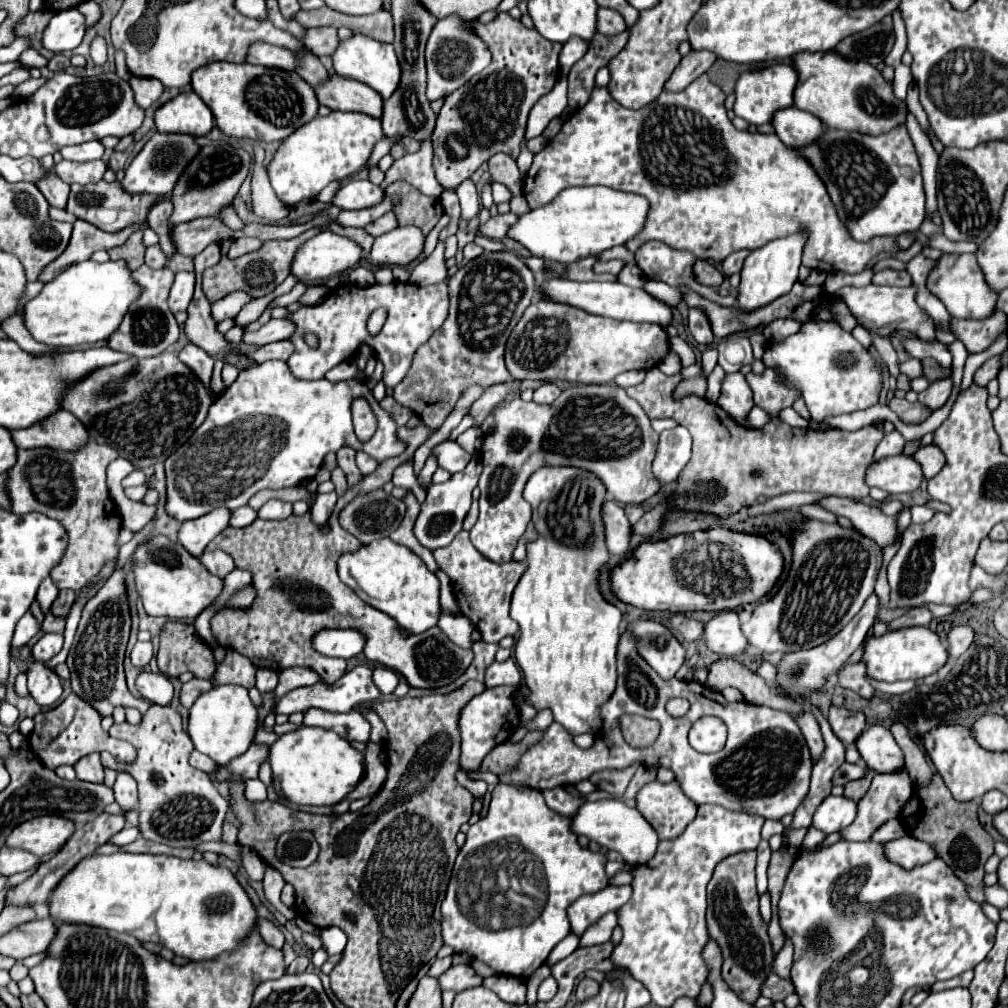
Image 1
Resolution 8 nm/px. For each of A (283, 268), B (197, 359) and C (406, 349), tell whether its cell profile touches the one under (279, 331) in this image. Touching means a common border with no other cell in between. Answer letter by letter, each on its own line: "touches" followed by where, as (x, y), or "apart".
A: apart
B: apart
C: touches (293, 325)

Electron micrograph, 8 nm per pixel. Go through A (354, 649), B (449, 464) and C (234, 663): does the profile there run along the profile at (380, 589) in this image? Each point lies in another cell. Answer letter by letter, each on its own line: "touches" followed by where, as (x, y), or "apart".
A: apart
B: apart
C: apart

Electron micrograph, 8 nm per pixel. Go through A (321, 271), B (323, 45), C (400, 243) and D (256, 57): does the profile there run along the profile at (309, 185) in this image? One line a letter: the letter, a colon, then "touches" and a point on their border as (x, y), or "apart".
A: apart
B: apart
C: apart
D: apart

